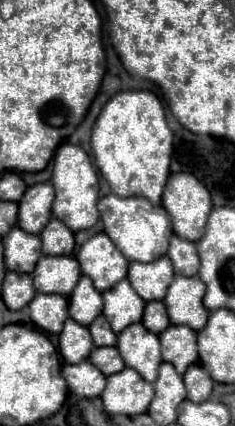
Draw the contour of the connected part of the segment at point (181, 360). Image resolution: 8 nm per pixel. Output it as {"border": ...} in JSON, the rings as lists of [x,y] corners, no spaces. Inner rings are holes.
{"border":[[[170,325],[166,331],[160,333],[160,343],[162,359],[172,363],[180,375],[196,361],[196,331],[192,331],[190,327]]]}

